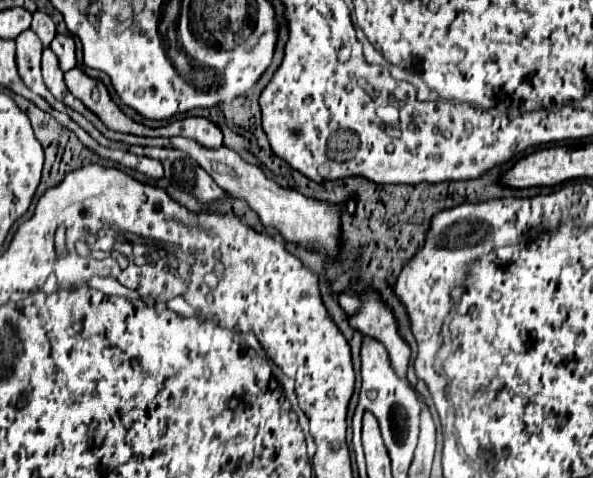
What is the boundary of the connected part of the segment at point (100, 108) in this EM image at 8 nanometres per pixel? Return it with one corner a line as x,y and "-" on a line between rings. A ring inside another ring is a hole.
72,68
64,72
64,80
68,90
88,108
92,110
110,130
124,132
124,134
138,134
138,136
154,136
154,130
144,132
140,124
136,124
132,118
128,118
106,92
106,86
100,80
94,80
86,76
82,70

